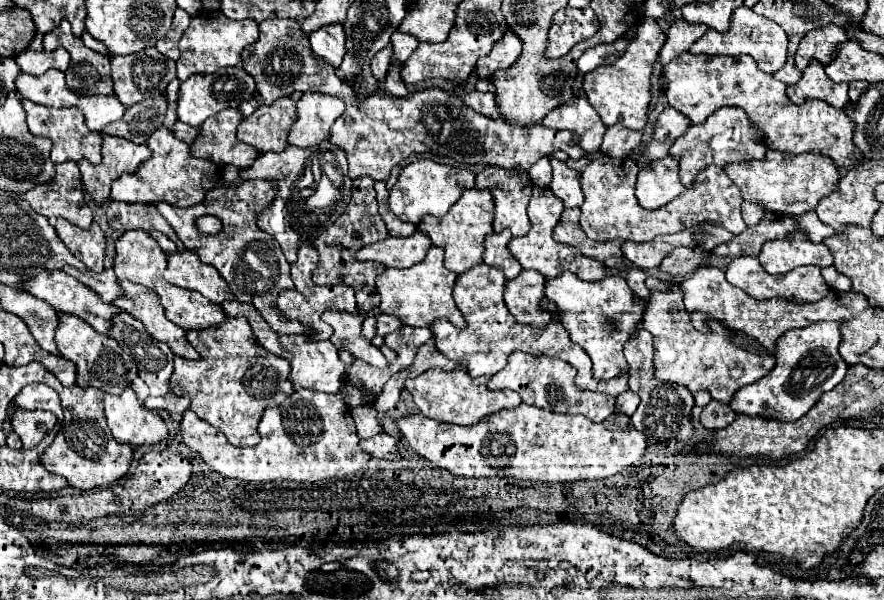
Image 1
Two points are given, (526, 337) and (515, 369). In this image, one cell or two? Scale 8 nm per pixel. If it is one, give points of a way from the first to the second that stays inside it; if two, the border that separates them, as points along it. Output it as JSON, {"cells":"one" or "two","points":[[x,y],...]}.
{"cells":"two","points":[[490,378],[505,367],[512,352],[524,351],[534,356],[552,357],[566,361],[577,370],[576,384],[581,389],[592,391]]}

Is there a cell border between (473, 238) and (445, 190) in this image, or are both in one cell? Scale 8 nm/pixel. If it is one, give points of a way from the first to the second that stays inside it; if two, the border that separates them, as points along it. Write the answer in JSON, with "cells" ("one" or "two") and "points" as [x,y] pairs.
{"cells":"two","points":[[428,216],[432,215],[436,218],[444,217],[449,212],[449,209],[461,198],[461,195],[467,189],[472,189],[475,186]]}

